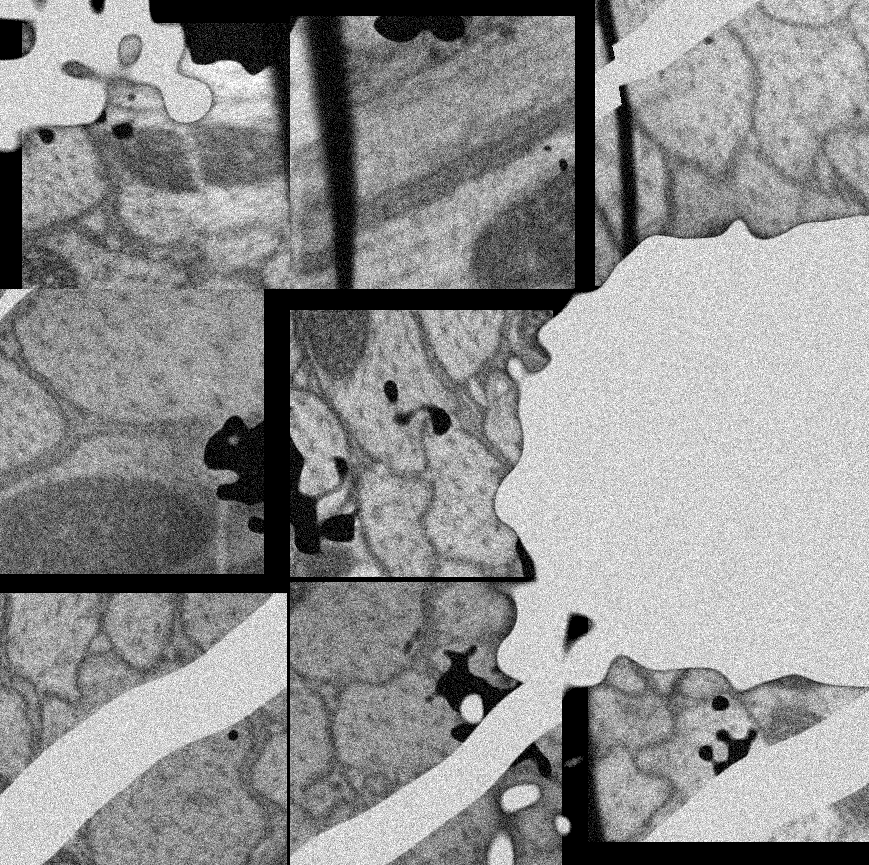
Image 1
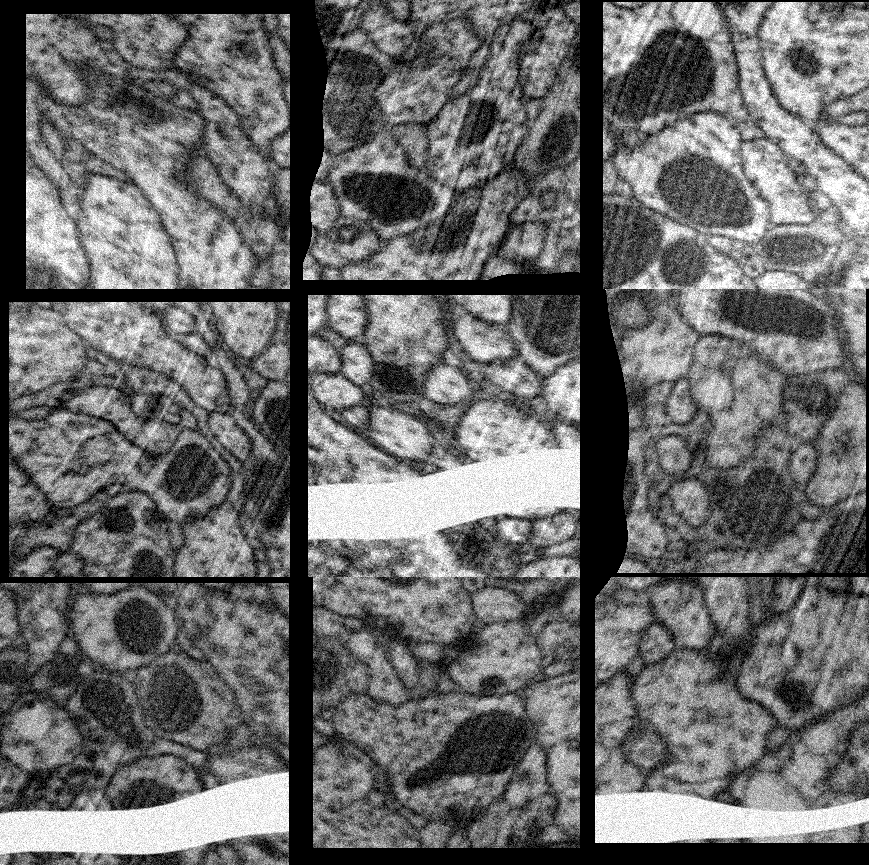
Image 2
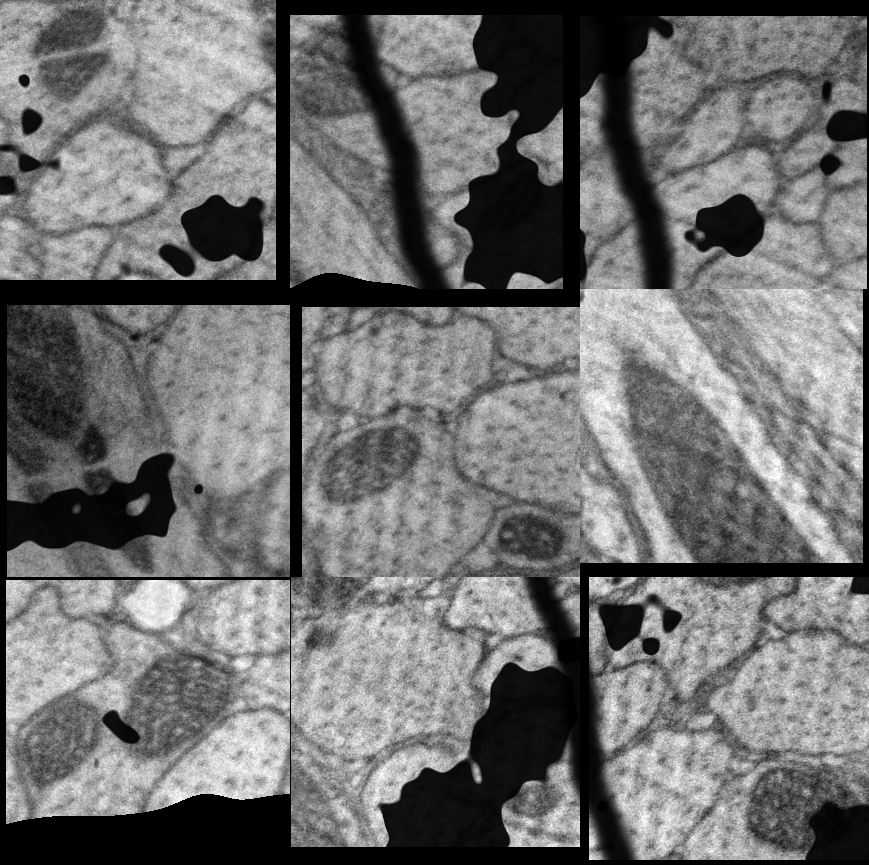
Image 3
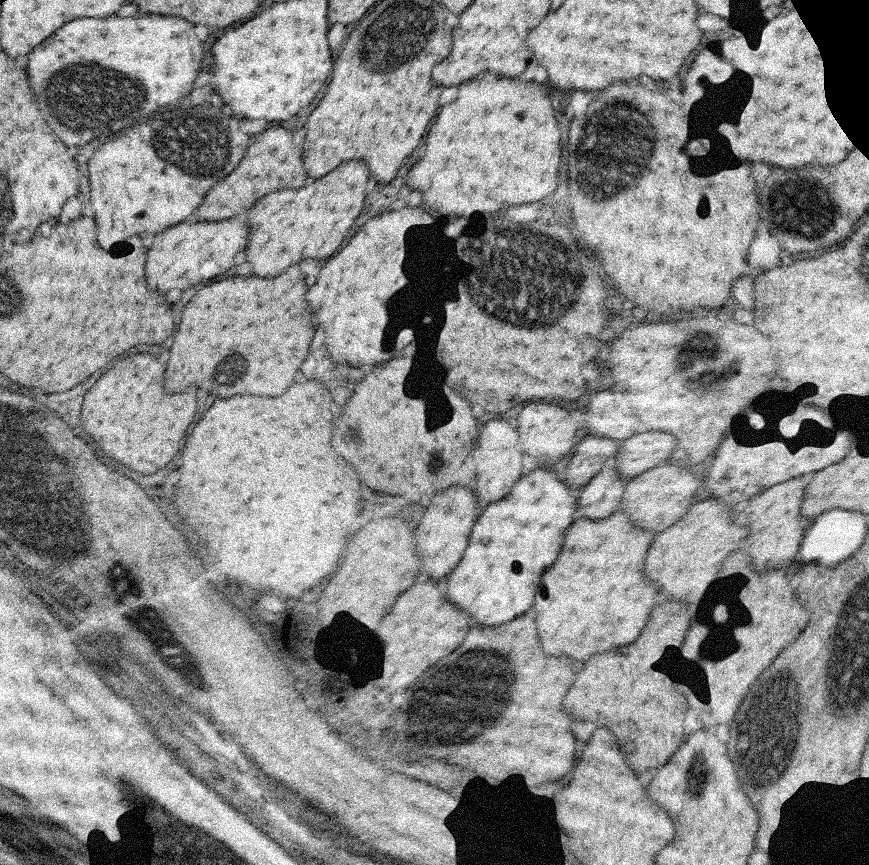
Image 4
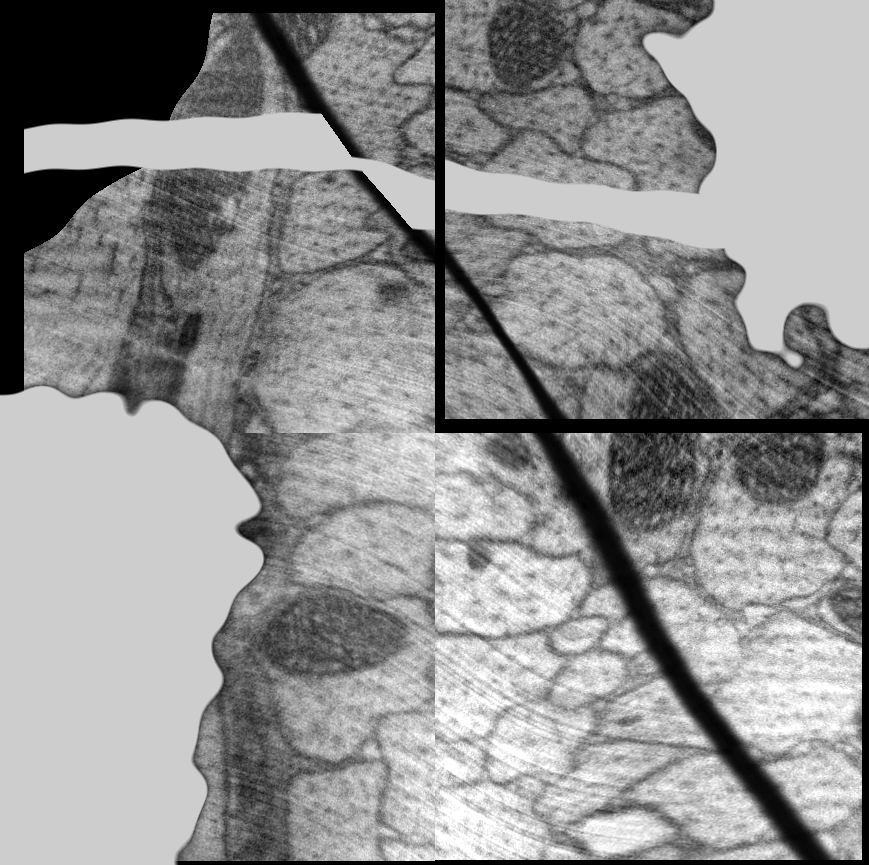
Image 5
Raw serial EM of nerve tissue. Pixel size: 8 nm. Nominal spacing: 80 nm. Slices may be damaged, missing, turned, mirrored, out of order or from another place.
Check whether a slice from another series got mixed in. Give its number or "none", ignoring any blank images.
2

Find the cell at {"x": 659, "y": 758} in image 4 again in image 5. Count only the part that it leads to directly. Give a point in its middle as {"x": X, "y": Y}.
{"x": 410, "y": 798}

